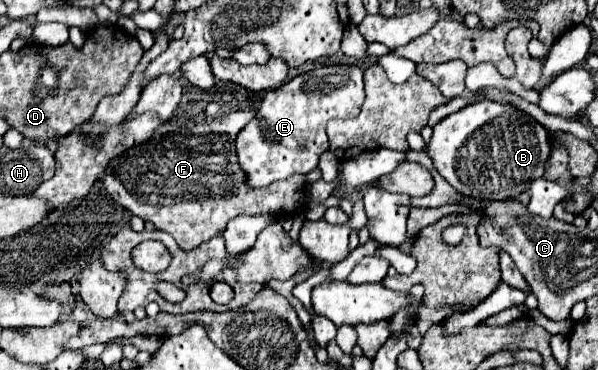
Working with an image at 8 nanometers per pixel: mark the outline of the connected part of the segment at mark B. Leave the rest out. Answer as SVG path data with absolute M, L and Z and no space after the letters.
M482 99L442 119L434 127L426 153L432 157L436 171L462 195L502 201L528 191L532 181L544 175L550 147L548 131L528 113L512 105Z

